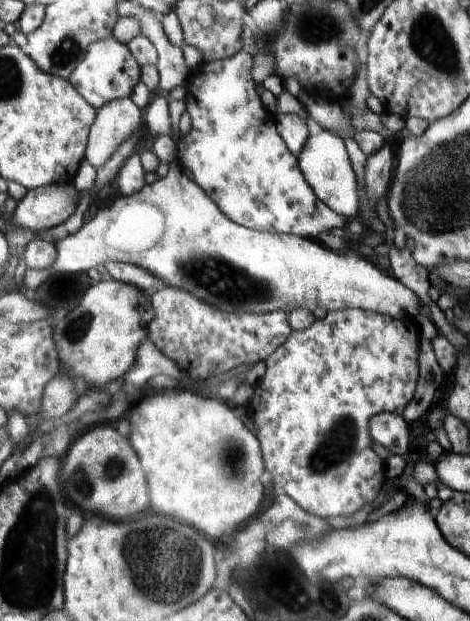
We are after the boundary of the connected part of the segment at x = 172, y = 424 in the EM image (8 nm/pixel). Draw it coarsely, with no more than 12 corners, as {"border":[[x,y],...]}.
{"border":[[151,390],[130,439],[153,506],[211,538],[257,516],[257,438],[217,397]]}

